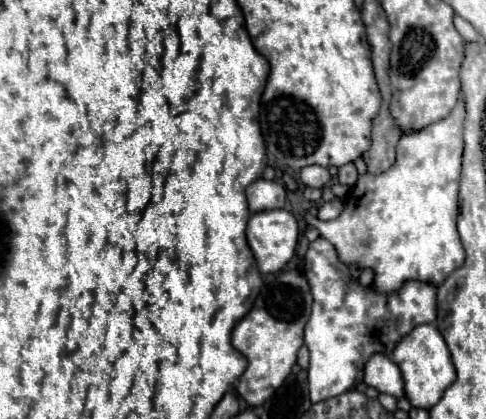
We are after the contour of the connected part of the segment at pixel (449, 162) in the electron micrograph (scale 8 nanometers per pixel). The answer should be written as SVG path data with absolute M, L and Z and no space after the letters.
M460 99L452 113L436 121L414 135L400 137L396 145L396 163L382 175L364 173L346 197L344 211L332 221L314 221L320 235L336 247L338 259L350 269L372 269L374 291L394 293L406 281L420 281L428 285L442 285L442 281L462 265L464 249L458 241L456 215L458 215L458 185L460 185L460 161L462 161L462 127L464 127L464 101Z

